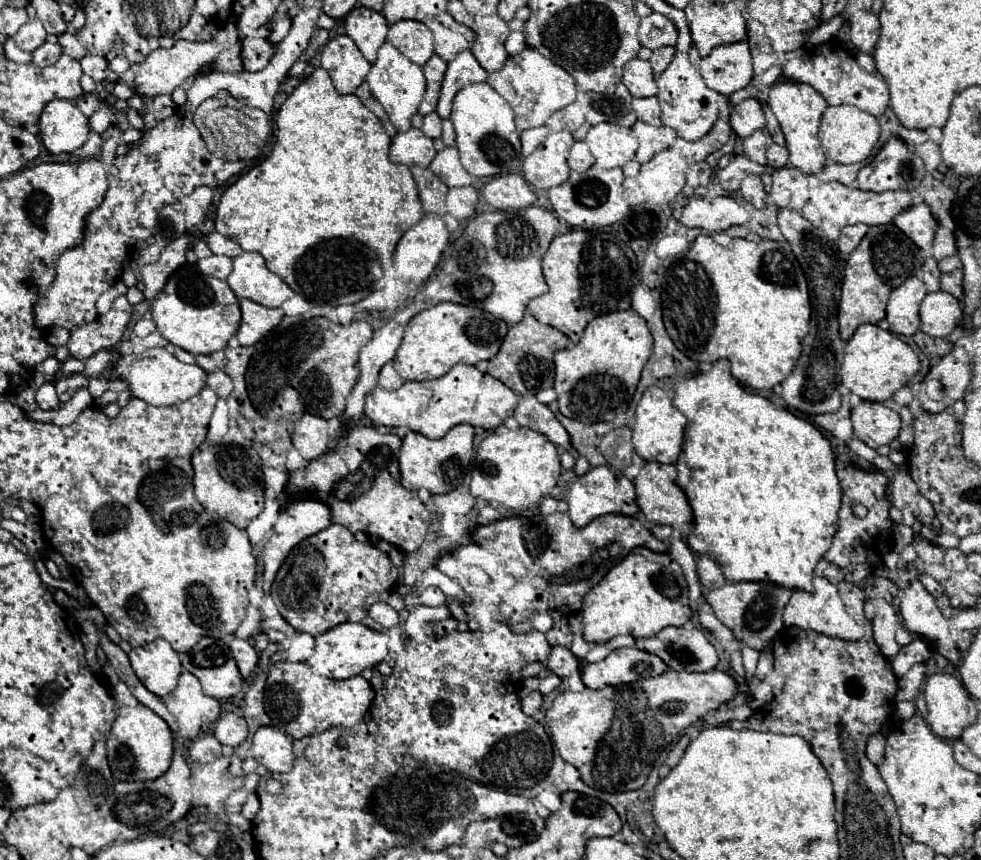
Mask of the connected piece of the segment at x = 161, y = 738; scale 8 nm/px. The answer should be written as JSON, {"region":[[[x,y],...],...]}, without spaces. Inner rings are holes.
{"region":[[[144,705],[118,707],[112,729],[106,737],[106,759],[114,779],[152,779],[168,769],[172,761],[172,733],[164,719]]]}

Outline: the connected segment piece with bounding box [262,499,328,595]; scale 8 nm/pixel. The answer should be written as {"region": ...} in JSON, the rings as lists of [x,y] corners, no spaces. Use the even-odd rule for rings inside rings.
{"region":[[[298,499],[298,501],[292,501],[286,511],[280,513],[278,517],[278,523],[274,525],[272,529],[272,535],[270,539],[264,543],[264,549],[262,549],[262,563],[264,563],[264,575],[262,575],[262,589],[264,593],[268,595],[270,593],[270,587],[272,587],[272,581],[276,577],[276,571],[282,563],[282,559],[286,557],[286,553],[302,539],[322,531],[324,527],[328,527],[328,507],[324,503],[318,503],[318,501],[310,501],[310,499]]]}

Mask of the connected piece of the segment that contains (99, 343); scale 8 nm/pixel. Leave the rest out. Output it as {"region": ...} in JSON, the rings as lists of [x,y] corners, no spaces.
{"region":[[[124,295],[116,297],[106,315],[98,315],[88,325],[80,325],[70,331],[67,343],[74,357],[88,357],[100,349],[113,349],[122,340],[130,322],[132,306]]]}

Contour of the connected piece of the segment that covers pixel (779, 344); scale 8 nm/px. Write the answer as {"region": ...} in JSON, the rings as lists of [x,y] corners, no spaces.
{"region":[[[698,235],[690,249],[678,257],[674,257],[670,261],[670,265],[664,271],[664,281],[662,281],[662,291],[660,291],[660,307],[662,307],[662,317],[664,317],[664,327],[666,333],[670,335],[670,339],[674,341],[676,349],[680,353],[684,353],[688,359],[694,359],[698,363],[716,363],[720,359],[726,359],[730,363],[730,373],[736,381],[740,381],[740,385],[748,385],[750,389],[756,391],[764,391],[770,389],[774,385],[778,385],[780,381],[784,381],[788,377],[788,373],[792,371],[800,351],[802,351],[802,339],[808,333],[808,313],[810,313],[810,305],[808,305],[808,287],[804,281],[804,275],[800,271],[798,261],[794,259],[794,255],[790,251],[786,251],[784,247],[780,247],[776,241],[752,241],[752,239],[734,239],[734,243],[730,247],[722,247],[718,245],[710,235]]]}

